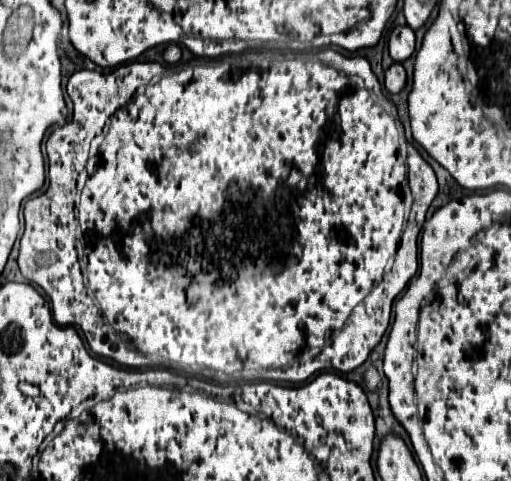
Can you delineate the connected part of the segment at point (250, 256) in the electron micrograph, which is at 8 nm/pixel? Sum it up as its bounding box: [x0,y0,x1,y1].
[19,48,437,384]

